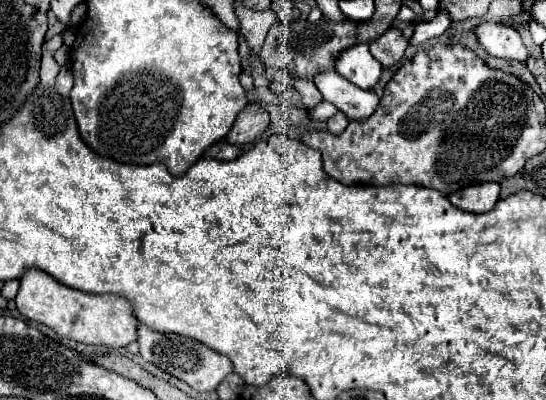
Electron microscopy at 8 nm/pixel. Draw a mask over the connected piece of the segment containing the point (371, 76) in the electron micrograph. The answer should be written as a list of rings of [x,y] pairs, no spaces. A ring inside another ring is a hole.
[[[357,44],[341,52],[341,58],[337,62],[337,72],[343,78],[347,78],[351,84],[363,90],[373,90],[381,78],[381,64],[373,60],[367,44]]]

